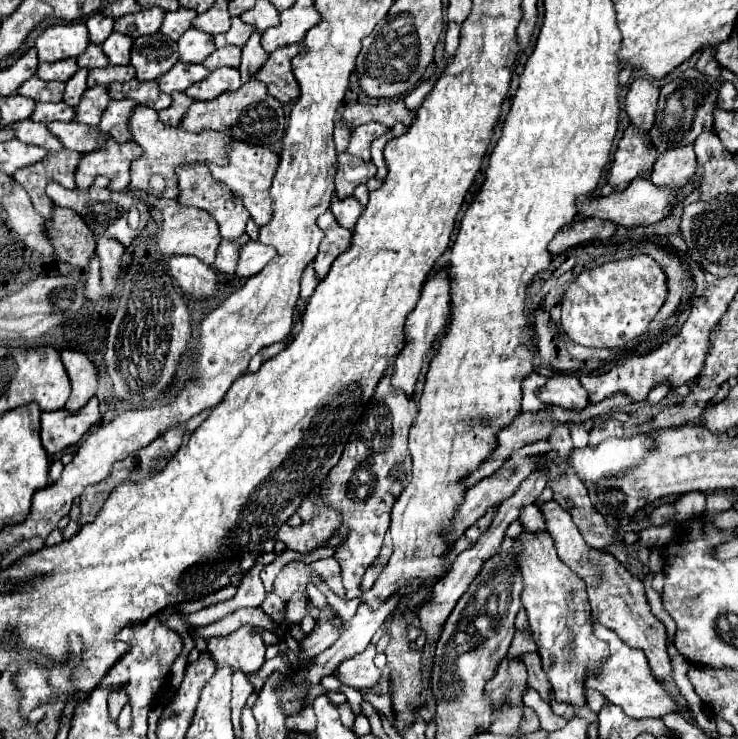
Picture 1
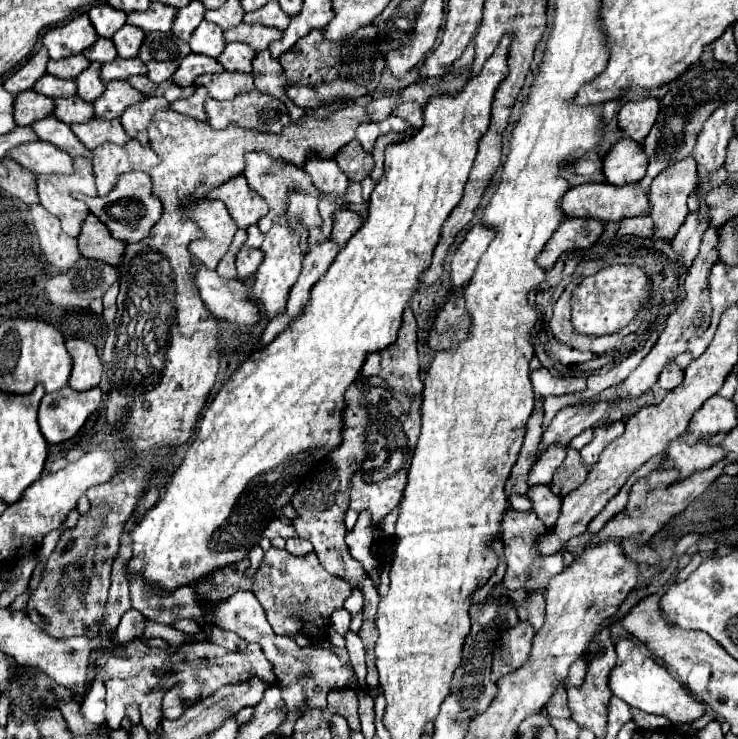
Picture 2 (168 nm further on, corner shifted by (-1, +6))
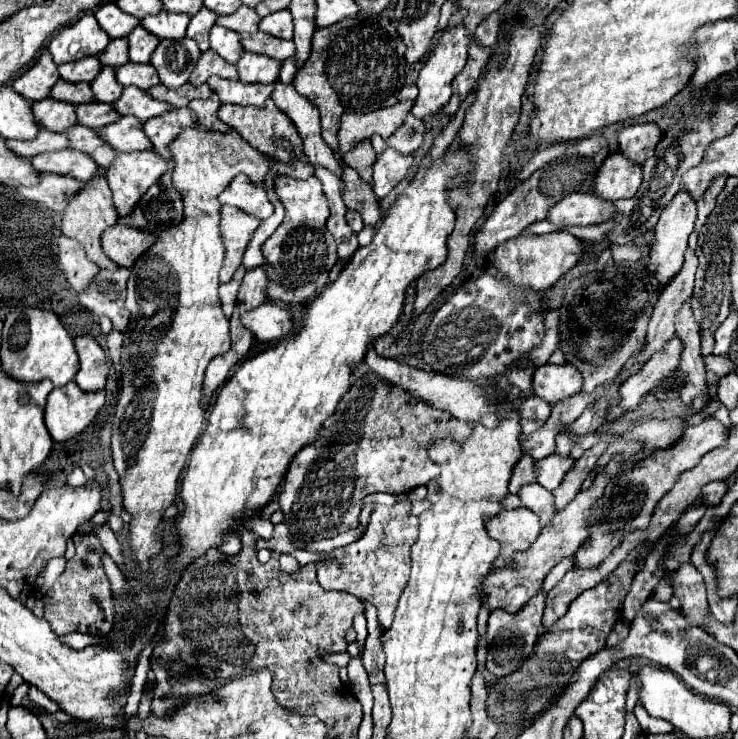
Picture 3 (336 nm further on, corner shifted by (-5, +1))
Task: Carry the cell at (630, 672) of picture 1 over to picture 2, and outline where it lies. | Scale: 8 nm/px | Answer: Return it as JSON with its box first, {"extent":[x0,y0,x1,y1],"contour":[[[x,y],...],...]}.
{"extent":[608,638,704,722],"contour":[[[618,638],[616,640],[616,654],[618,654],[618,662],[610,672],[608,688],[612,690],[614,696],[622,698],[628,706],[638,708],[648,714],[664,716],[670,722],[690,722],[690,720],[700,718],[704,714],[704,706],[700,702],[696,702],[680,686],[680,682],[670,676],[670,672],[662,664],[658,664],[652,656],[648,656],[636,640]]]}

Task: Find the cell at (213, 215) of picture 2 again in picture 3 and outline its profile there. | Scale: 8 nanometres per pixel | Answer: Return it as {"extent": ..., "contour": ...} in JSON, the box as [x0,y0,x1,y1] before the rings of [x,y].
{"extent":[220,205,260,283],"contour":[[[224,205],[222,207],[222,219],[220,219],[220,229],[222,229],[222,237],[226,243],[226,261],[224,267],[220,271],[220,279],[222,283],[230,281],[236,273],[236,269],[242,263],[244,251],[254,235],[254,231],[260,227],[260,219],[232,207],[232,205]]]}

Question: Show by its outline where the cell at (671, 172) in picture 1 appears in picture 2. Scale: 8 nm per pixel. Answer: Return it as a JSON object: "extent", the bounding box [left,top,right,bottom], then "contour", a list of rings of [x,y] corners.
{"extent":[650,156,698,240],"contour":[[[692,156],[672,164],[670,168],[666,168],[664,172],[660,172],[650,186],[650,216],[654,218],[656,224],[656,234],[654,238],[664,238],[670,240],[674,238],[674,234],[678,232],[678,228],[684,224],[686,216],[688,216],[688,206],[686,206],[686,198],[690,192],[696,190],[696,182],[698,182],[698,172],[696,172],[696,160]]]}

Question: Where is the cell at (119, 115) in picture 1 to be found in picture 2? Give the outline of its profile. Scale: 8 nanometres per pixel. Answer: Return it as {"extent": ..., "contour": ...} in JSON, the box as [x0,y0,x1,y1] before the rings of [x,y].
{"extent":[120,96,168,144],"contour":[[[146,96],[144,100],[128,106],[122,116],[120,116],[120,122],[126,130],[126,134],[134,140],[140,140],[140,144],[148,144],[148,136],[146,136],[146,126],[148,126],[148,120],[152,118],[152,112],[156,110],[164,110],[168,108],[168,102],[164,98],[152,98],[152,96]]]}

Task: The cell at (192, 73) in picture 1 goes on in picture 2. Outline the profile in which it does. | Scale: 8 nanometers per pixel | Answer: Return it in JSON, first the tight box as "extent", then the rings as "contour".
{"extent":[172,54,224,86],"contour":[[[188,54],[182,64],[178,66],[178,70],[172,76],[172,82],[178,86],[190,86],[194,84],[194,78],[202,76],[202,74],[214,74],[214,72],[222,72],[224,68],[214,60],[214,58],[206,58],[200,54]]]}

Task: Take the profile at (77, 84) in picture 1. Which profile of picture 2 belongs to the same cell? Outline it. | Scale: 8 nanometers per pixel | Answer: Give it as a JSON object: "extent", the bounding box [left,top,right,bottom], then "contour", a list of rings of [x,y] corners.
{"extent":[76,62,104,102],"contour":[[[92,62],[84,72],[80,72],[80,76],[76,78],[76,86],[78,86],[78,96],[86,102],[92,102],[100,96],[100,92],[104,92],[104,82],[100,80],[100,64]]]}

